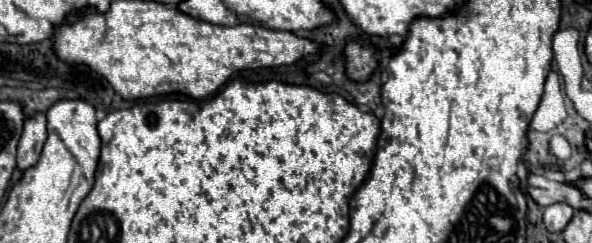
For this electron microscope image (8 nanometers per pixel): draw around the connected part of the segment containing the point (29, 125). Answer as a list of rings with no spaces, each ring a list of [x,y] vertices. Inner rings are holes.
[[[46,115],[28,117],[24,123],[22,137],[18,141],[18,157],[16,157],[18,165],[16,167],[20,171],[34,167],[34,163],[40,157],[44,141],[46,141]]]

